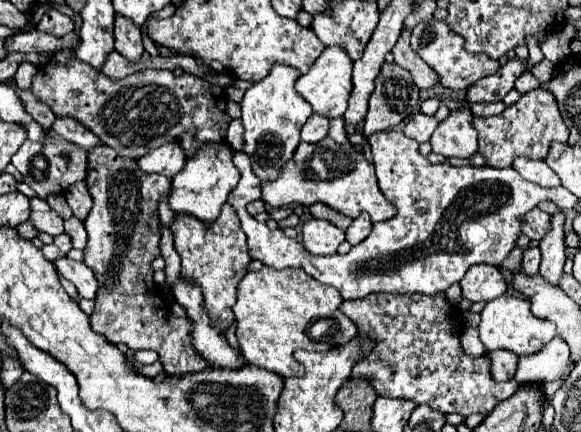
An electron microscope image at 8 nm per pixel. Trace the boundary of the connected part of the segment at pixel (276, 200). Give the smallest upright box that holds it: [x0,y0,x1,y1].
[262,136,396,224]

